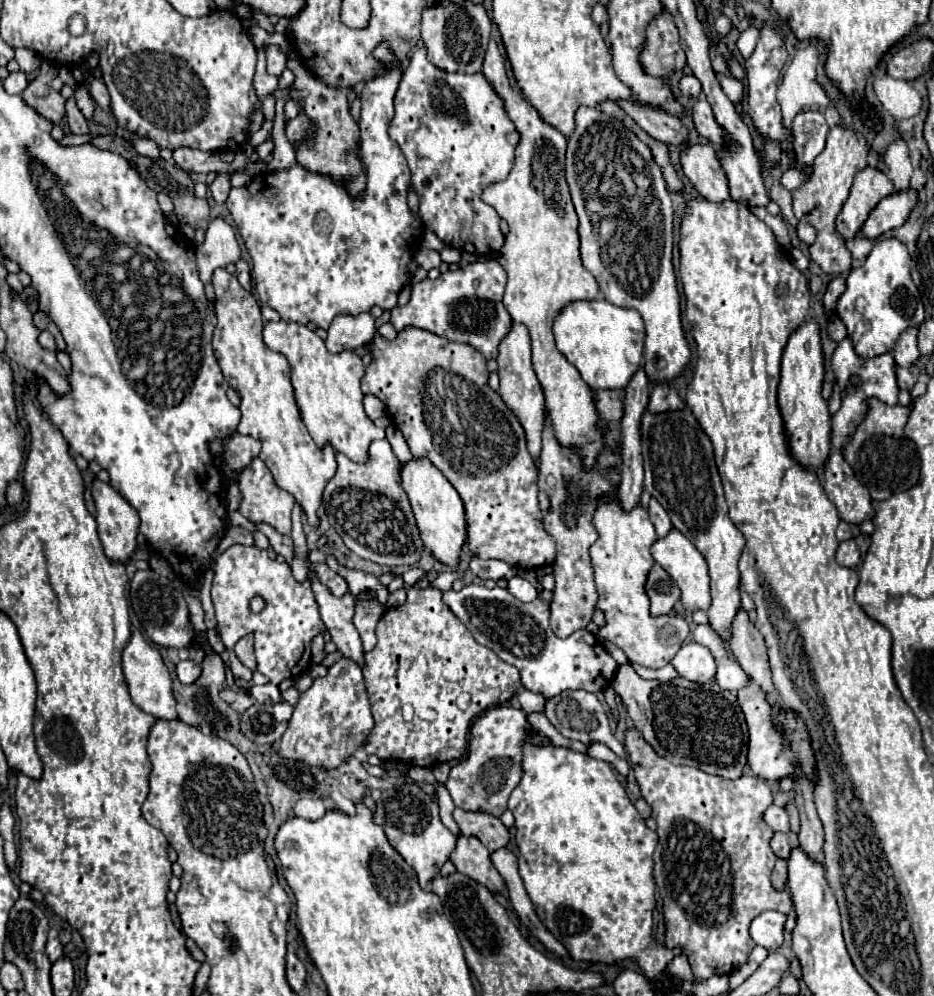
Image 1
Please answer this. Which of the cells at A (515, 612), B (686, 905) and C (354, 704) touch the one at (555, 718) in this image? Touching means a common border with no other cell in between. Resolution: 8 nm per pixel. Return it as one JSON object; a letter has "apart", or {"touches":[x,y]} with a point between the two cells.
{"A":{"touches":[572,690]},"B":{"touches":[625,750]},"C":"apart"}

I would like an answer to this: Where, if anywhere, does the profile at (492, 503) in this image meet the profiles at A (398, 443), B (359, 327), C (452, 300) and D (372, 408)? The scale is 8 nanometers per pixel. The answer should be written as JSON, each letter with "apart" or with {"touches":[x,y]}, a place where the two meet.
{"A":{"touches":[407,444]},"B":{"touches":[372,341]},"C":{"touches":[470,345]},"D":{"touches":[380,401]}}

